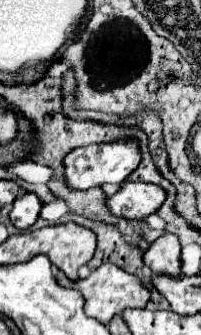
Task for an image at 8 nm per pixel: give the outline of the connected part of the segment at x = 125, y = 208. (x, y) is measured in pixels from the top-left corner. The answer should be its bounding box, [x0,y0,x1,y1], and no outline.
[108,183,166,219]

